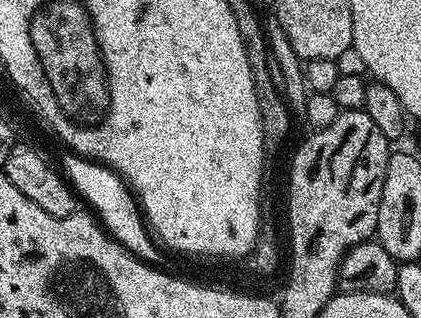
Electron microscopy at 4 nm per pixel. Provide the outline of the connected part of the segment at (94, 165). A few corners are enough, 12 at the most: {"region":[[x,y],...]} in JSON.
{"region":[[68,153],[69,184],[136,258],[159,262],[139,202],[116,172]]}

